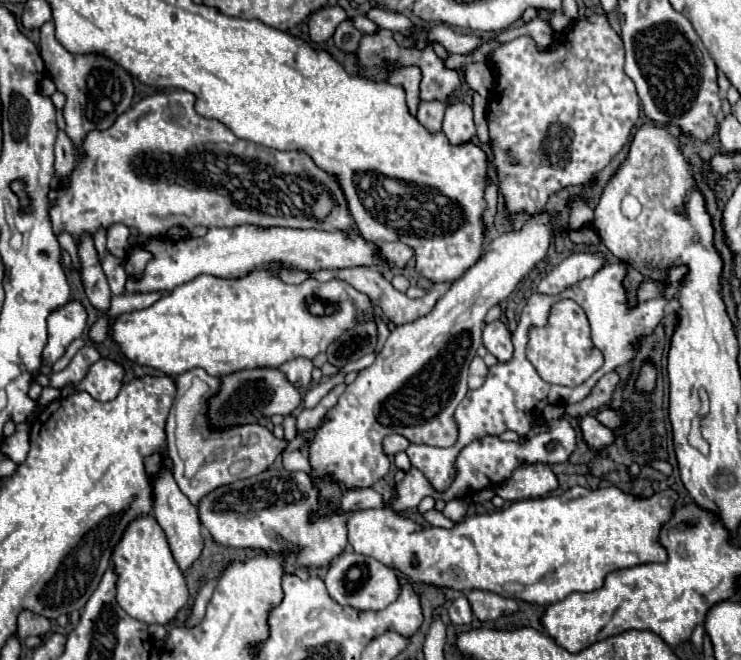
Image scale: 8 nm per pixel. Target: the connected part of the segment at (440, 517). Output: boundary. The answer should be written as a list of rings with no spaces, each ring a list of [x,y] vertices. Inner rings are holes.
[[[432,509],[423,514],[423,518],[432,526],[450,529],[454,526],[454,522],[446,518],[442,512]]]

